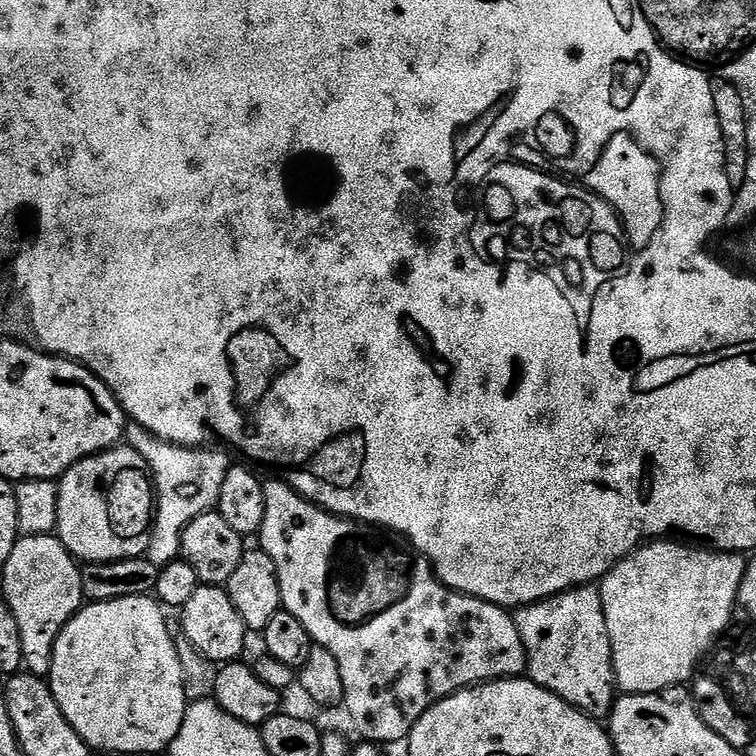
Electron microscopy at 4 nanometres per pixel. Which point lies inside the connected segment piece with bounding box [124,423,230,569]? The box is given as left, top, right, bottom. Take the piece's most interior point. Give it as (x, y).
(187, 482)

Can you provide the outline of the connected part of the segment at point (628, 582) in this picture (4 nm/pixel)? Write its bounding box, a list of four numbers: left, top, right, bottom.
[598,538,748,696]

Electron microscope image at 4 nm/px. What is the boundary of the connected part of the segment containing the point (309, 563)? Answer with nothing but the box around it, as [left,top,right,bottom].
[258,479,528,746]

